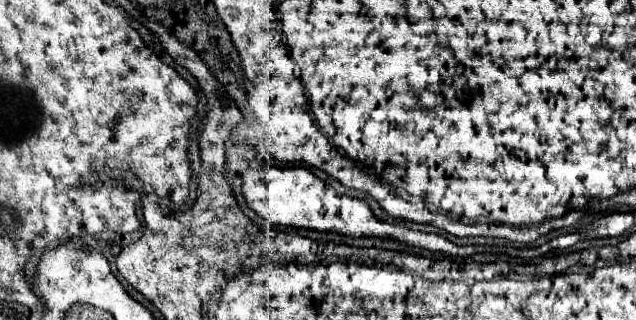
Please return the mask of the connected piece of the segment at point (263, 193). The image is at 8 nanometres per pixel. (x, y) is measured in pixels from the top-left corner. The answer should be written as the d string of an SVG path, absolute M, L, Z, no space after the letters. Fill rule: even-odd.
M248 168L242 174L242 194L250 210L258 216L266 218L270 224L284 224L294 228L314 228L314 230L328 230L340 232L348 236L378 236L378 238L396 238L400 242L436 250L452 256L470 256L470 248L456 246L438 234L416 232L410 228L400 228L396 224L386 224L374 216L366 200L350 198L336 194L330 184L320 182L316 178L316 196L314 196L314 176L302 168ZM302 178L302 180L300 180Z

